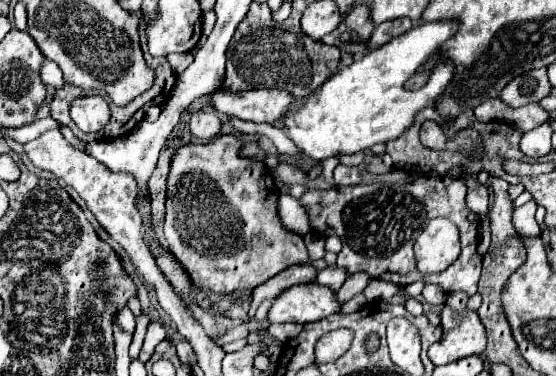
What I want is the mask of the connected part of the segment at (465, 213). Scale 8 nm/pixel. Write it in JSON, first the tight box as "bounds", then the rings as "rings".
{"bounds":[300,173,482,293],"rings":[[[432,173],[426,175],[426,179],[424,175],[416,175],[414,183],[408,187],[394,185],[394,191],[378,183],[346,185],[329,190],[308,190],[300,197],[300,203],[306,207],[310,215],[312,231],[322,235],[334,233],[340,237],[344,247],[338,253],[338,267],[344,267],[348,273],[366,271],[374,279],[394,281],[400,287],[422,279],[422,275],[416,269],[412,245],[420,231],[424,231],[426,223],[434,217],[444,217],[452,221],[460,229],[460,243],[464,249],[460,253],[460,259],[456,261],[456,275],[442,275],[442,287],[446,293],[476,293],[482,269],[482,257],[478,257],[476,253],[480,217],[466,207],[466,187],[462,179]]]}

